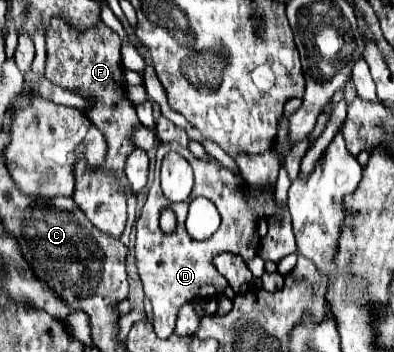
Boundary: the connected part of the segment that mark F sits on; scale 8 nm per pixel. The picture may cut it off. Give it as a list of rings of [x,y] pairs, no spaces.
[[[53,20],[53,26],[47,32],[47,72],[45,72],[47,80],[51,80],[55,86],[61,86],[63,90],[71,90],[73,94],[85,98],[91,102],[91,106],[85,110],[87,118],[91,120],[93,126],[97,126],[101,130],[101,134],[107,140],[107,158],[101,166],[97,168],[89,168],[81,158],[75,164],[75,192],[73,192],[73,200],[75,204],[85,212],[85,216],[91,220],[93,226],[97,226],[99,230],[111,234],[111,236],[121,236],[123,228],[125,228],[125,220],[127,220],[127,196],[131,194],[131,186],[129,180],[125,176],[125,160],[127,156],[137,148],[131,140],[133,132],[137,128],[141,128],[143,124],[137,118],[137,110],[133,106],[133,102],[127,96],[127,86],[123,84],[123,62],[121,62],[121,40],[119,36],[105,26],[103,22],[87,32],[79,32],[73,30],[65,24],[61,24],[61,20]]]

